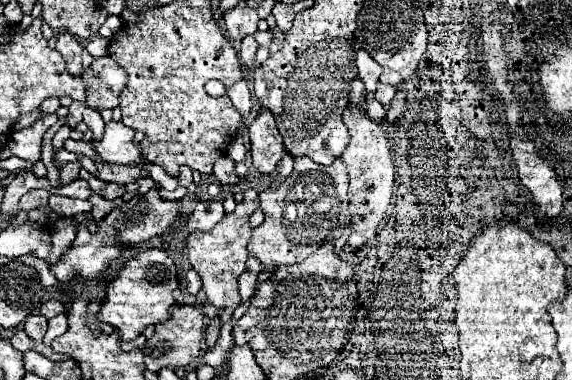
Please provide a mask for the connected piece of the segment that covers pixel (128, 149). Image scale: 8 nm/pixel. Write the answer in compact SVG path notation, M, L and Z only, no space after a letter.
M111 120L105 126L105 136L103 140L99 140L95 146L95 150L99 152L99 156L105 162L111 164L127 164L131 166L133 162L137 162L137 158L141 158L141 150L137 144L133 144L133 130L125 128L123 122L115 122Z

